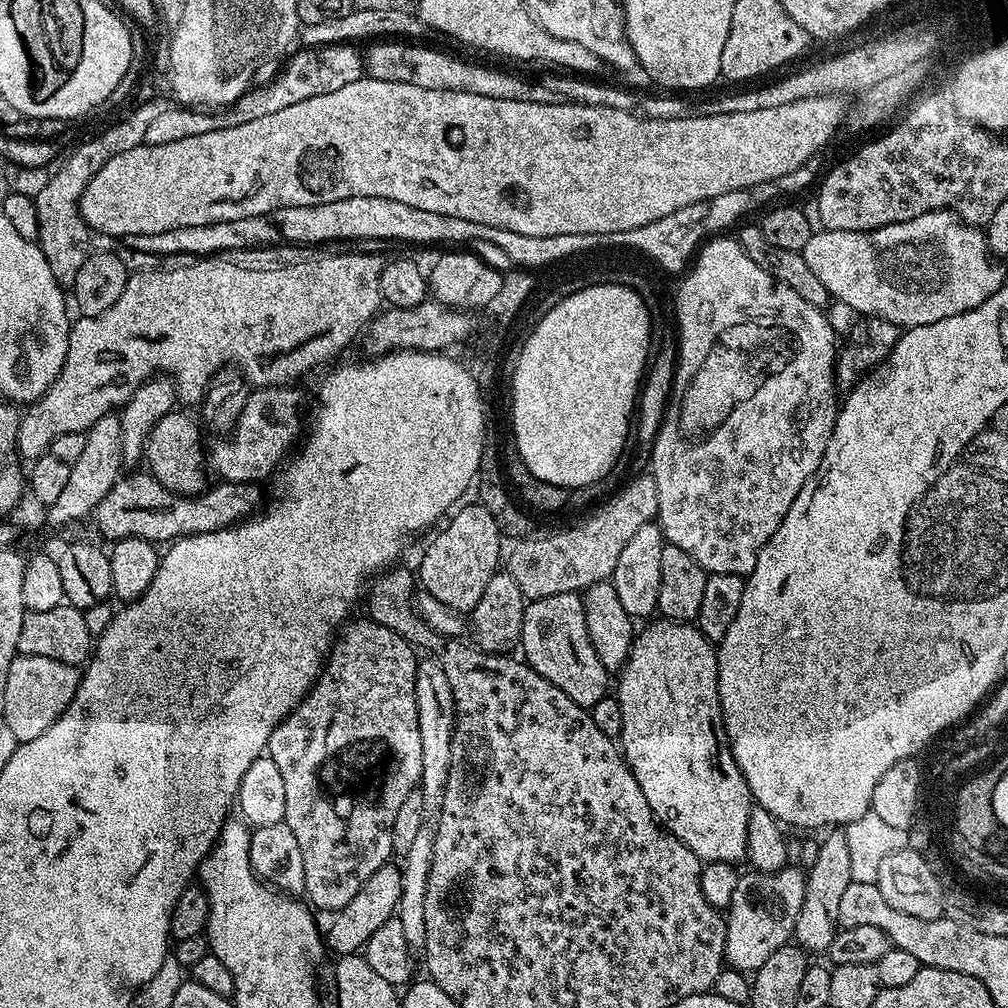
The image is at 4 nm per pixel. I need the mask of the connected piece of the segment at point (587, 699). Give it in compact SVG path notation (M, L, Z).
M581 593L550 594L546 598L527 601L518 644L521 649L524 647L522 656L526 663L542 674L542 678L558 686L570 702L578 702L578 706L590 710L598 698L609 695L610 673L599 661L587 634Z

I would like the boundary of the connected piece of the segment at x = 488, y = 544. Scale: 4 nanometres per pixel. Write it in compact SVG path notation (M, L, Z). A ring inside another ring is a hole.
M473 502L465 508L459 508L451 513L452 521L429 542L420 560L418 584L446 606L461 614L468 614L474 606L478 606L478 598L482 598L486 582L490 582L490 578L501 567L502 533L494 514L490 514L490 510L486 510L483 504Z

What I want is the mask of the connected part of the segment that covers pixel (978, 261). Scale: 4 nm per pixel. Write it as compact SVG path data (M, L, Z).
M946 208L918 214L918 218L869 232L813 231L803 254L806 266L814 270L814 275L822 281L822 286L826 286L833 301L846 302L861 317L885 320L900 330L942 322L942 318L974 310L1006 284L1004 268L1000 265L1003 263L988 249L987 235L979 227L965 224L955 211Z

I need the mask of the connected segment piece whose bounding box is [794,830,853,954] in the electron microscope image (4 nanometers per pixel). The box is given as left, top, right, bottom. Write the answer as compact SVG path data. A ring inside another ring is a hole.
M840 830L829 832L832 833L825 840L819 841L820 849L814 866L807 869L804 881L806 894L794 933L795 943L809 953L827 953L830 942L834 942L838 931L838 905L842 903L842 894L846 894L846 886L850 886L853 881L850 874L850 846L846 846L844 833Z

